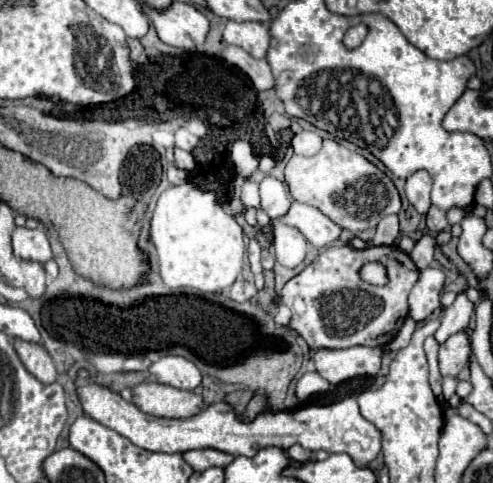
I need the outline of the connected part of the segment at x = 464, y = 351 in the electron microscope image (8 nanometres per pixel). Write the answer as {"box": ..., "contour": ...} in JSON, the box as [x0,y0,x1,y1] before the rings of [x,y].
{"box":[440,329,472,377],"contour":[[[466,329],[450,335],[444,345],[440,345],[440,373],[442,377],[456,377],[468,363],[472,353],[470,335]]]}

